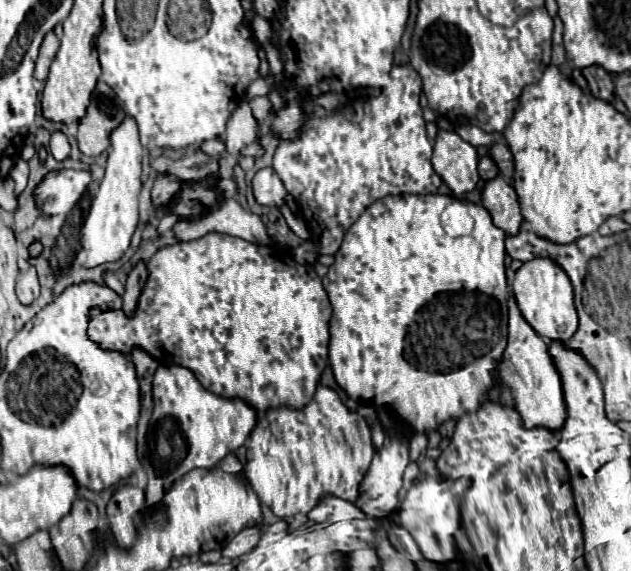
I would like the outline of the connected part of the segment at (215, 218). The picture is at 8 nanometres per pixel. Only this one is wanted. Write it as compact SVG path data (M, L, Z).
M227 198L216 210L210 210L205 218L193 222L179 220L173 230L179 236L179 240L197 240L209 232L219 232L243 238L253 244L267 242L267 246L273 246L273 240L269 238L263 220L257 214L243 210L235 198Z

